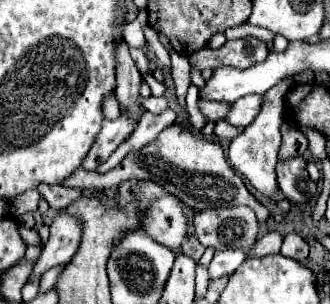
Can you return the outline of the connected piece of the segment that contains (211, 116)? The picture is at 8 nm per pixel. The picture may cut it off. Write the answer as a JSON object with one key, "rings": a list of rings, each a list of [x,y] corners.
{"rings":[[[200,101],[200,111],[208,117],[208,121],[224,119],[230,111],[228,103],[216,103],[216,101]]]}

